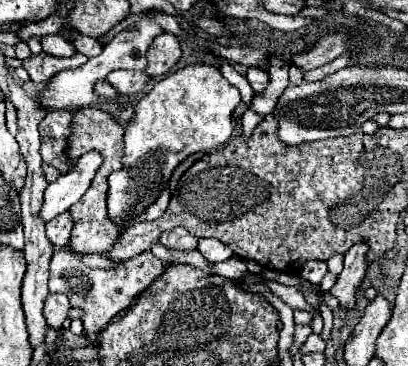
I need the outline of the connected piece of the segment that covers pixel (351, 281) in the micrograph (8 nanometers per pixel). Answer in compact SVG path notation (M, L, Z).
M356 242L348 250L348 254L344 256L344 270L340 272L338 282L330 290L330 294L334 294L340 300L340 306L348 310L354 308L354 294L368 270L366 252L368 252L368 242Z

